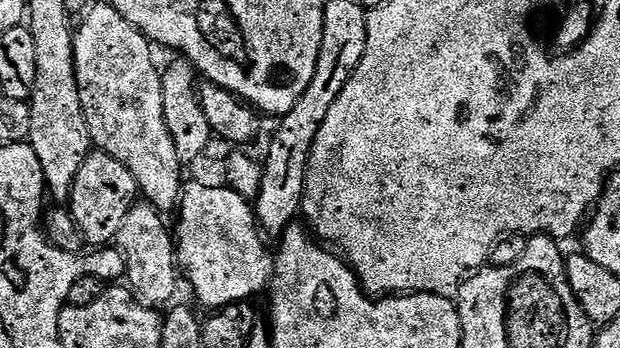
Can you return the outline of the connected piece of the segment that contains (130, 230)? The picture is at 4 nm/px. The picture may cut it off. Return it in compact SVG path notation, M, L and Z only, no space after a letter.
M150 203L140 204L133 204L131 211L126 215L116 236L115 244L127 261L126 281L136 298L144 305L161 307L160 305L165 304L164 306L167 306L176 293L178 245L173 234L172 237L168 234L168 229L164 226L165 218L160 210Z

